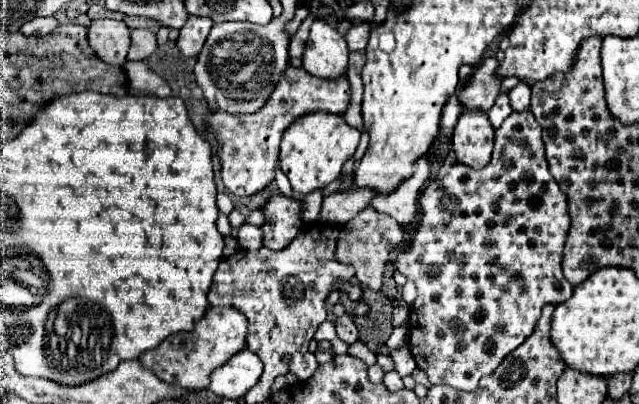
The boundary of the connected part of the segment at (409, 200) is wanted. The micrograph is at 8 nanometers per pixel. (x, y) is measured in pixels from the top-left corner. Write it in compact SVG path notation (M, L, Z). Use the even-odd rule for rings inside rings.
M426 156L420 162L416 162L416 172L412 178L404 180L390 196L380 196L380 194L374 196L370 206L376 208L376 212L384 212L394 220L398 220L402 228L410 228L418 222L420 214L418 196L420 190L424 190L428 178L430 178L430 160Z

